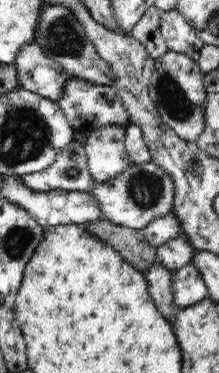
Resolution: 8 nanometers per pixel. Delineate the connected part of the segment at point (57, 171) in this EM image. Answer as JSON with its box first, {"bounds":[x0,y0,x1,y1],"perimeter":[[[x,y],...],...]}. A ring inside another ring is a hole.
{"bounds":[20,140,93,193],"perimeter":[[[72,140],[43,171],[20,175],[25,188],[41,193],[52,190],[87,192],[93,187],[85,148]]]}

